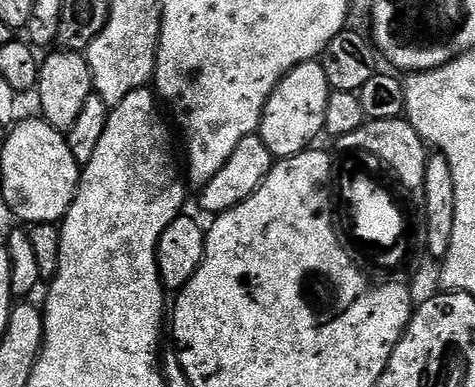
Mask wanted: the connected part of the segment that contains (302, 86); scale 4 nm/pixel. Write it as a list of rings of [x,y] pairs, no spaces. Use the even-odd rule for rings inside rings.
[[[321,60],[305,61],[296,66],[272,91],[268,103],[262,112],[262,122],[258,124],[258,136],[264,139],[268,151],[272,151],[275,159],[291,157],[297,153],[303,153],[305,149],[311,148],[314,141],[324,130],[324,111],[328,111],[328,99],[331,95],[331,87],[328,83],[328,75],[324,75],[324,67]]]

